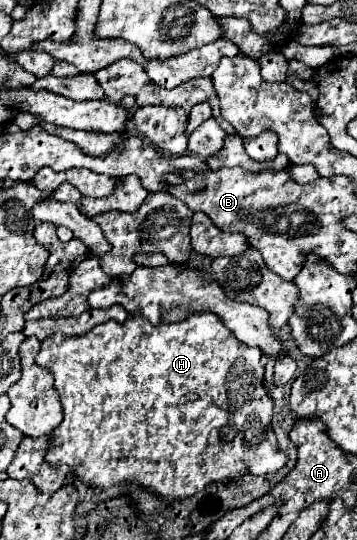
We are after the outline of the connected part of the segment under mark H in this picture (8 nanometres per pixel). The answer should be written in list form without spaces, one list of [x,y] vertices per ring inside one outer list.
[[[197,313],[189,315],[187,319],[179,323],[169,323],[169,325],[151,325],[145,323],[145,319],[137,319],[137,315],[129,315],[125,323],[115,323],[107,321],[97,327],[93,327],[87,335],[65,339],[63,335],[51,335],[43,341],[41,353],[37,355],[37,365],[47,367],[53,373],[55,379],[55,389],[61,395],[61,407],[63,407],[63,421],[55,431],[49,435],[49,449],[45,455],[45,463],[51,467],[55,465],[67,465],[71,469],[71,475],[95,489],[107,489],[119,483],[137,483],[143,489],[159,495],[165,501],[175,501],[175,499],[187,499],[201,491],[209,483],[227,483],[233,479],[241,479],[243,475],[269,475],[277,473],[285,463],[287,457],[285,453],[279,451],[277,439],[271,427],[271,415],[273,415],[273,403],[263,389],[263,367],[259,363],[261,351],[257,347],[247,347],[241,343],[233,331],[225,327],[225,323],[213,315],[213,313]]]

